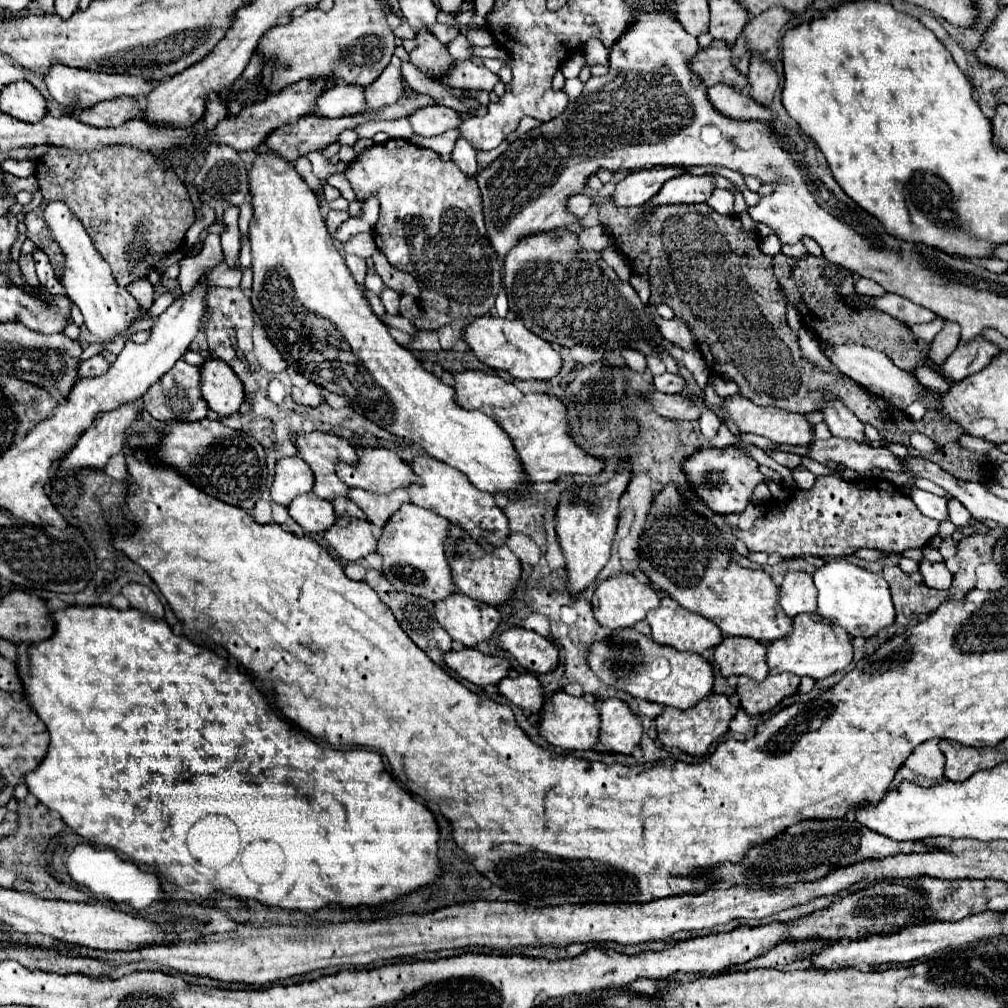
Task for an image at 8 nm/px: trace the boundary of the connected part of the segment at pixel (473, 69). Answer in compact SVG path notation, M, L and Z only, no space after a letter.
M454 61L450 73L442 79L434 79L448 89L470 89L470 91L488 91L491 101L498 101L499 97L492 87L500 81L496 73L486 69L484 65L474 65L472 61Z

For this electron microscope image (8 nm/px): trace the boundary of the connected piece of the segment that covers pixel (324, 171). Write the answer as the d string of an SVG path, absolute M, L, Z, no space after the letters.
M314 151L308 155L310 163L312 163L312 173L320 179L320 181L326 181L330 175L334 173L342 173L346 171L346 167L350 165L348 161L338 161L338 163L332 163L330 159L326 159L320 151Z

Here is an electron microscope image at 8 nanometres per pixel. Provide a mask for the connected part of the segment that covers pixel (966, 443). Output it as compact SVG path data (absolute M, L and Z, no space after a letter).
M968 434L962 435L958 444L966 450L984 453L988 453L994 447L991 442Z

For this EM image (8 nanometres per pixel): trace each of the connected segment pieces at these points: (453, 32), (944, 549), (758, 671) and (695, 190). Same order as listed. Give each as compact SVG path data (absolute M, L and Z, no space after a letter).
M440 23L434 24L428 28L427 31L435 35L443 44L451 42L460 34L457 28L446 26Z
M944 537L942 543L940 543L940 555L944 559L950 559L950 557L956 557L956 551L958 551L958 541L954 537Z
M726 637L714 649L714 661L720 667L722 677L748 675L756 681L762 681L768 675L766 647L754 639Z
M682 175L666 181L662 191L650 201L652 205L664 203L704 203L714 191L714 177L710 175Z

